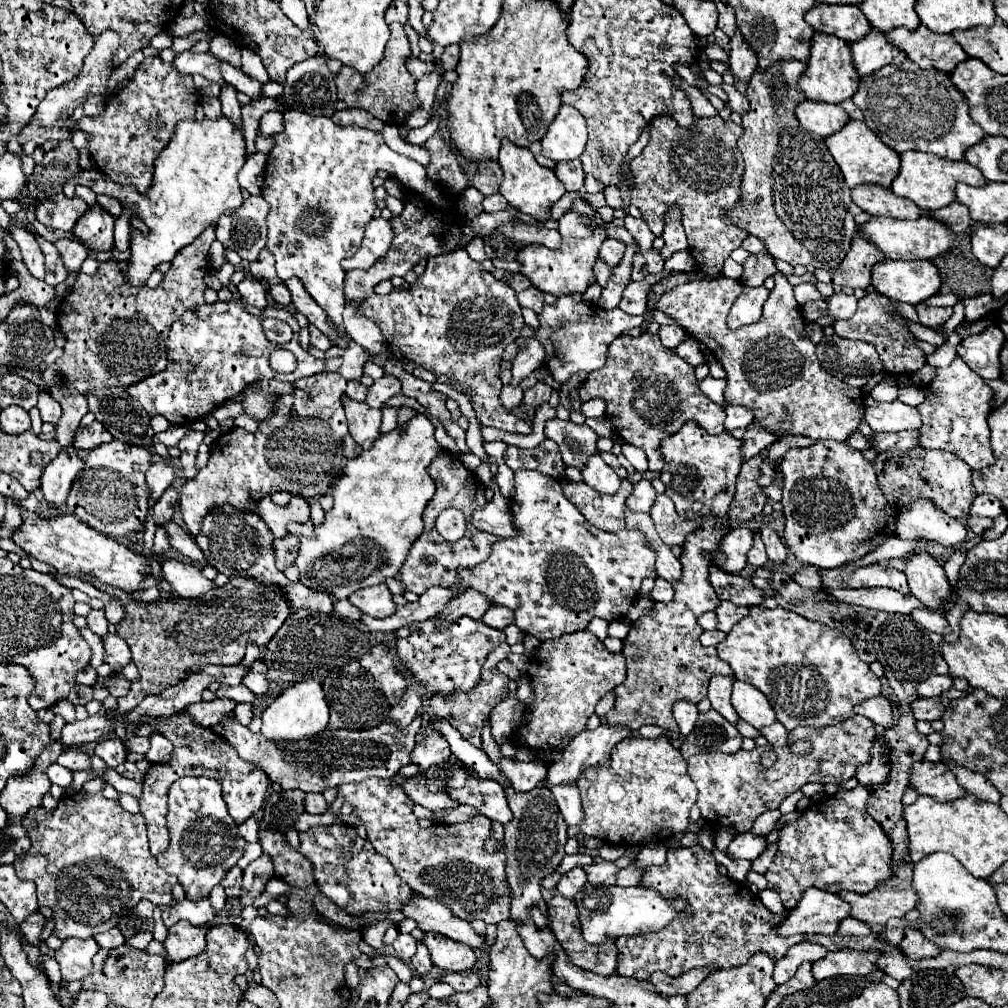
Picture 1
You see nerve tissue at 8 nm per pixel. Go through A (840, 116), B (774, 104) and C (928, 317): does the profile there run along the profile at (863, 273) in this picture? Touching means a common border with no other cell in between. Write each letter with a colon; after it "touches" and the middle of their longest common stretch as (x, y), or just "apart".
A: apart
B: touches (842, 260)
C: apart

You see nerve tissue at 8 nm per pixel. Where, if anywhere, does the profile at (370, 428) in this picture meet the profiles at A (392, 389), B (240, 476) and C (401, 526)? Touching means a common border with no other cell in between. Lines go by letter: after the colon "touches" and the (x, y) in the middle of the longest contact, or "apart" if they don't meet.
A: touches (373, 407)
B: touches (345, 413)
C: touches (372, 443)

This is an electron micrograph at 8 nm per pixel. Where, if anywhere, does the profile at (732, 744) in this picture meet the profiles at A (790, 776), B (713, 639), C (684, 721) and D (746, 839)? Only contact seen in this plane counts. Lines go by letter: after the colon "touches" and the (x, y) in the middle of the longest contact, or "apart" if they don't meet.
A: touches (721, 751)
B: apart
C: touches (695, 725)
D: apart

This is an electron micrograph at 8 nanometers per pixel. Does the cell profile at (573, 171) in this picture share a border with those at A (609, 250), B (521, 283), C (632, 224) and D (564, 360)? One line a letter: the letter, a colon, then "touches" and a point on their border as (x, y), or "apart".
A: apart
B: apart
C: apart
D: apart

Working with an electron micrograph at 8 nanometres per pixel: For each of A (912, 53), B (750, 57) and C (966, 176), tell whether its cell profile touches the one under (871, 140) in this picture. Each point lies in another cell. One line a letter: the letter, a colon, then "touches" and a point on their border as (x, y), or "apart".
A: apart
B: apart
C: touches (899, 170)

